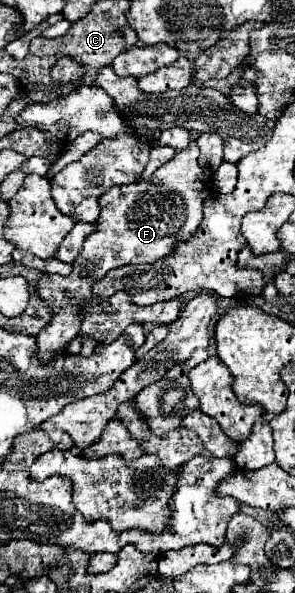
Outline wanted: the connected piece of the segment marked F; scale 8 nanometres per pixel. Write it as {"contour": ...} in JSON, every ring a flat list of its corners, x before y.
{"contour":[[192,132,192,146,176,152,176,156,162,164,148,180,138,180,132,186,112,186,100,196,100,216,96,230,84,242,72,272,68,276,42,274,36,292,52,308,52,322,36,336,40,360,54,358,50,350,64,352,66,344,78,336,82,324,82,308,92,300,92,282,106,276,108,270,126,264,152,264,164,258,178,240,188,240,202,222,202,202,210,190,200,190,194,184,212,184,198,166,196,138,200,132]]}

